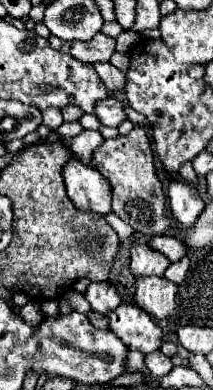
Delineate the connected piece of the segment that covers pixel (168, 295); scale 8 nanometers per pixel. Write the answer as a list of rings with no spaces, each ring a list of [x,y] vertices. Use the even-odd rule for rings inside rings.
[[[136,278],[136,302],[142,310],[150,316],[164,320],[174,314],[176,306],[176,284],[168,282],[166,278]]]

